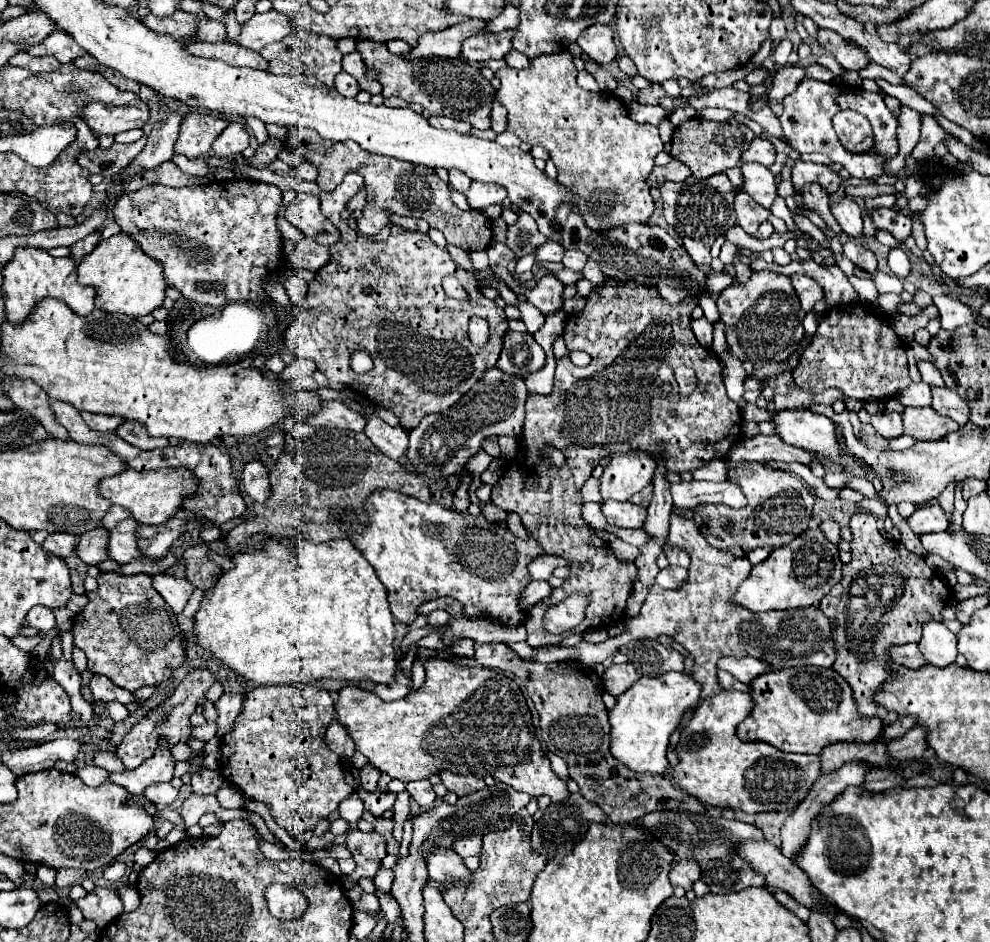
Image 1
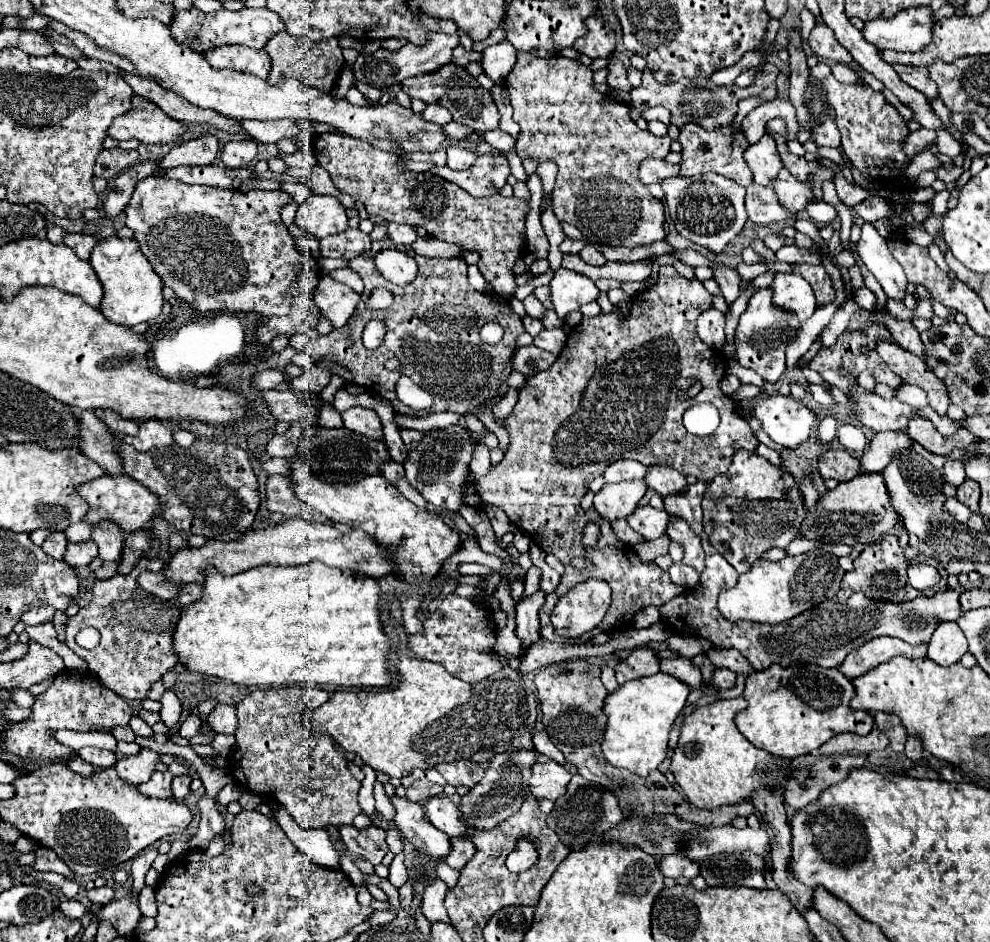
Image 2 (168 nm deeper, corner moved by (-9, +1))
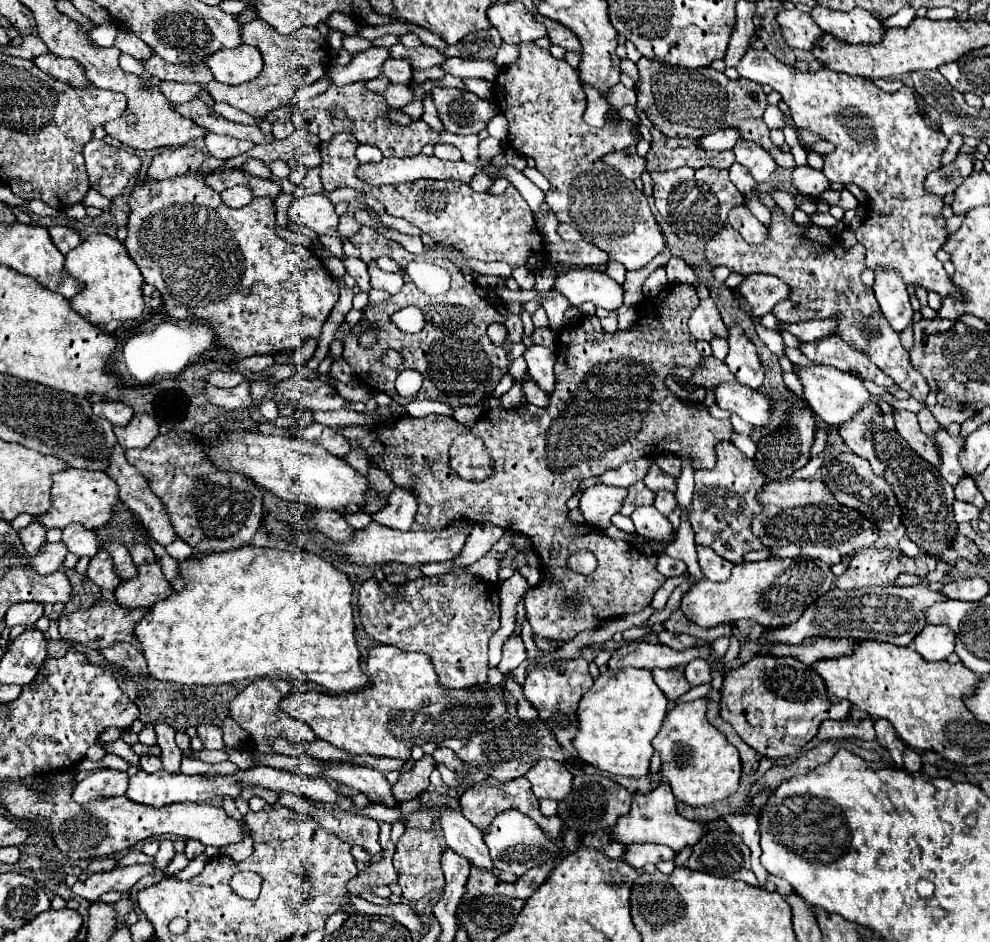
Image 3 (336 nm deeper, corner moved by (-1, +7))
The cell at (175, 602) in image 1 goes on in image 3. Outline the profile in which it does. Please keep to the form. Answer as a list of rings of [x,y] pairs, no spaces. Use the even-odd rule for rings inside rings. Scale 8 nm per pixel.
[[[101,543],[101,547],[105,551],[109,551],[111,559],[113,559],[113,567],[115,567],[115,573],[123,579],[123,577],[135,577],[135,565],[131,561],[131,555],[127,551],[127,547],[123,543]]]

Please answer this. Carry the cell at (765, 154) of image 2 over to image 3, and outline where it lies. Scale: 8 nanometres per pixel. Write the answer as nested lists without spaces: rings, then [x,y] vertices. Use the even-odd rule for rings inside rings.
[[[737,141],[733,147],[733,153],[737,161],[749,169],[749,173],[757,183],[765,183],[777,167],[771,153],[767,153],[753,141]]]

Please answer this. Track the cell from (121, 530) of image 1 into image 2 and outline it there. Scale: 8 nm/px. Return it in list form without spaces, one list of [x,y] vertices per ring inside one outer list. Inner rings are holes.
[[[103,521],[101,525],[95,527],[93,539],[99,545],[99,557],[103,561],[121,561],[125,537],[123,537],[123,531],[119,529],[117,523]]]

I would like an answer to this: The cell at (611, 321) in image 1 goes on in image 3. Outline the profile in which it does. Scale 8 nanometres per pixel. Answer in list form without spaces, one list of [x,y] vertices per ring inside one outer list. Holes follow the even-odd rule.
[[[679,283],[667,285],[661,291],[659,301],[643,301],[637,307],[637,323],[629,331],[605,333],[595,315],[585,317],[579,325],[563,327],[557,337],[557,387],[549,397],[547,409],[539,409],[535,405],[519,405],[517,409],[487,409],[473,427],[465,427],[453,417],[445,415],[403,415],[397,417],[391,425],[375,425],[371,429],[361,425],[345,425],[335,427],[335,431],[351,443],[351,449],[363,449],[367,453],[369,465],[389,471],[395,487],[405,487],[415,495],[415,521],[423,529],[443,529],[443,525],[449,525],[453,519],[467,519],[473,523],[493,523],[501,529],[511,529],[533,539],[533,545],[541,557],[545,579],[539,587],[533,587],[527,593],[525,617],[533,627],[537,647],[543,647],[545,653],[557,651],[561,643],[567,643],[581,631],[595,629],[607,619],[645,609],[647,603],[651,603],[655,591],[665,583],[665,577],[657,571],[657,555],[643,555],[625,541],[615,541],[591,525],[573,525],[567,519],[567,501],[577,491],[577,487],[587,477],[615,469],[627,461],[657,457],[661,453],[673,453],[677,457],[689,455],[695,469],[713,467],[715,445],[725,439],[729,441],[733,435],[729,421],[713,419],[707,409],[691,409],[683,405],[663,383],[671,369],[689,367],[695,371],[701,363],[701,355],[695,349],[697,339],[691,335],[687,325],[695,305],[699,305],[695,289],[687,283]],[[461,433],[471,433],[483,439],[495,457],[495,475],[491,479],[481,483],[467,483],[451,473],[447,465],[449,445]],[[579,549],[589,549],[597,557],[597,569],[589,575],[579,575],[567,567],[569,555],[577,553]],[[571,597],[577,597],[577,607],[563,605]]]

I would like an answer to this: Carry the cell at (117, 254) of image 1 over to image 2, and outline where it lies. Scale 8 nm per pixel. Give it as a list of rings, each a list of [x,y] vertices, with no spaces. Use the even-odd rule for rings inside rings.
[[[107,237],[101,239],[95,249],[91,251],[89,259],[91,267],[95,269],[101,285],[103,285],[103,301],[101,311],[109,321],[133,327],[143,321],[153,321],[161,315],[161,307],[165,303],[163,299],[163,281],[153,271],[151,263],[139,249],[139,243],[135,239],[119,239],[119,237]]]

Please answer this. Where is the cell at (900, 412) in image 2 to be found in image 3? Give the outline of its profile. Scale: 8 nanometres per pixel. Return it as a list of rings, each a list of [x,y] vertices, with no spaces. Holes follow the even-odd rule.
[[[793,365],[793,373],[799,377],[801,385],[803,385],[803,393],[805,399],[809,403],[809,407],[813,409],[815,415],[819,415],[827,425],[837,427],[843,421],[849,421],[851,417],[855,417],[855,413],[859,411],[859,407],[869,401],[869,391],[865,389],[863,381],[859,377],[853,377],[849,373],[843,373],[835,367],[829,365]]]

